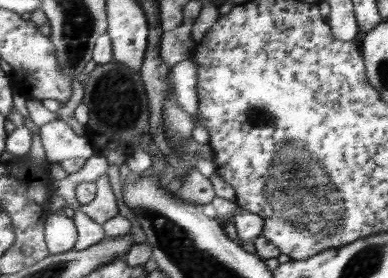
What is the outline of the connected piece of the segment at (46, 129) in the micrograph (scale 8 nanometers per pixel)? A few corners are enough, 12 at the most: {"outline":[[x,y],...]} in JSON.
{"outline":[[63,120],[39,128],[48,161],[93,158],[92,143]]}

